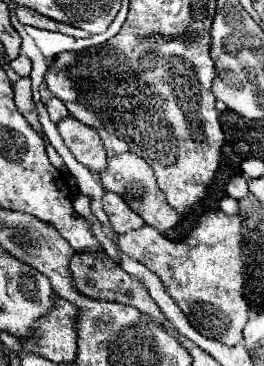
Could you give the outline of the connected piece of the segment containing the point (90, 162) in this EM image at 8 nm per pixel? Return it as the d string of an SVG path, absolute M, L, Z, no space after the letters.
M71 115L61 121L57 129L79 163L83 163L93 173L101 173L107 169L107 153L95 129L79 123Z

